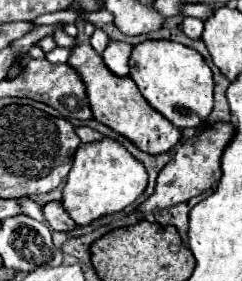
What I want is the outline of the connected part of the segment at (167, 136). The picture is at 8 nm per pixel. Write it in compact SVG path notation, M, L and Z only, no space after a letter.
M78 19L76 27L78 27L80 45L72 49L72 57L68 65L72 65L86 83L86 93L90 99L90 107L94 111L94 119L108 125L112 131L124 135L148 155L162 155L168 153L172 147L176 147L182 139L182 131L176 125L172 125L168 119L164 119L160 113L156 113L148 105L148 101L144 101L142 93L136 89L136 83L130 77L116 77L110 73L108 67L102 65L102 57L88 43L96 27L86 19Z

